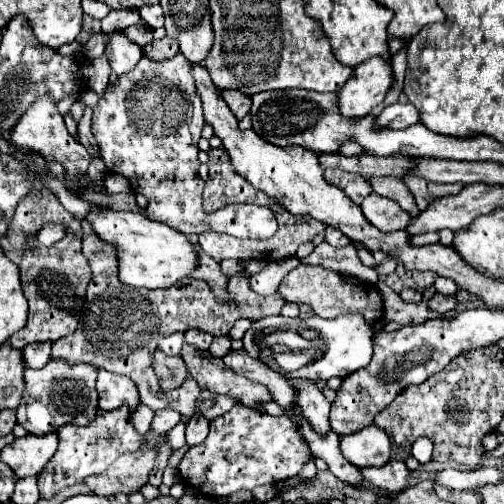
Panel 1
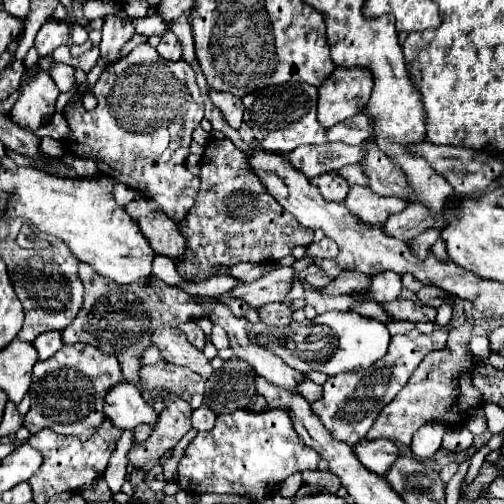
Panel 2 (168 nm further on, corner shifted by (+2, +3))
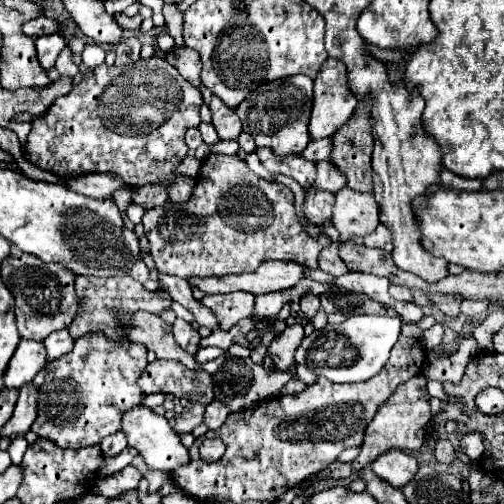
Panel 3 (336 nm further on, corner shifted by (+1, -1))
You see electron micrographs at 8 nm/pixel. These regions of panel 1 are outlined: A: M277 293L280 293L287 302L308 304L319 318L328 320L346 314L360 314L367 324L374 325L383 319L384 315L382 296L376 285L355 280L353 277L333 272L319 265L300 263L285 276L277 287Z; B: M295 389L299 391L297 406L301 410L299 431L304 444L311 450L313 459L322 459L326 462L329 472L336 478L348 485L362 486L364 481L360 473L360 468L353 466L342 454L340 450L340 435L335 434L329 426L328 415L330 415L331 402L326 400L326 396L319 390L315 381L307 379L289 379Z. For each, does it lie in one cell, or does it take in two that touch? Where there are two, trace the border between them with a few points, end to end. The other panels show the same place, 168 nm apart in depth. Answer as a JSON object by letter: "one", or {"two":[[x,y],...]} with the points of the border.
{"A":"one","B":{"two":[[300,417],[319,435],[333,431]]}}

